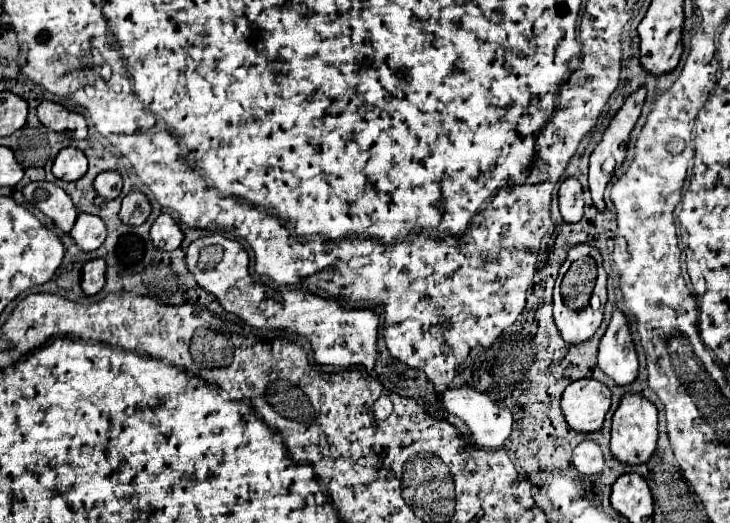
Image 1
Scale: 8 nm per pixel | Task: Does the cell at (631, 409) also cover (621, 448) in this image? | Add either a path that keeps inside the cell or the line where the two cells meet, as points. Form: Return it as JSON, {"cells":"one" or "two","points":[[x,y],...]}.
{"cells":"one","points":[[625,428]]}

